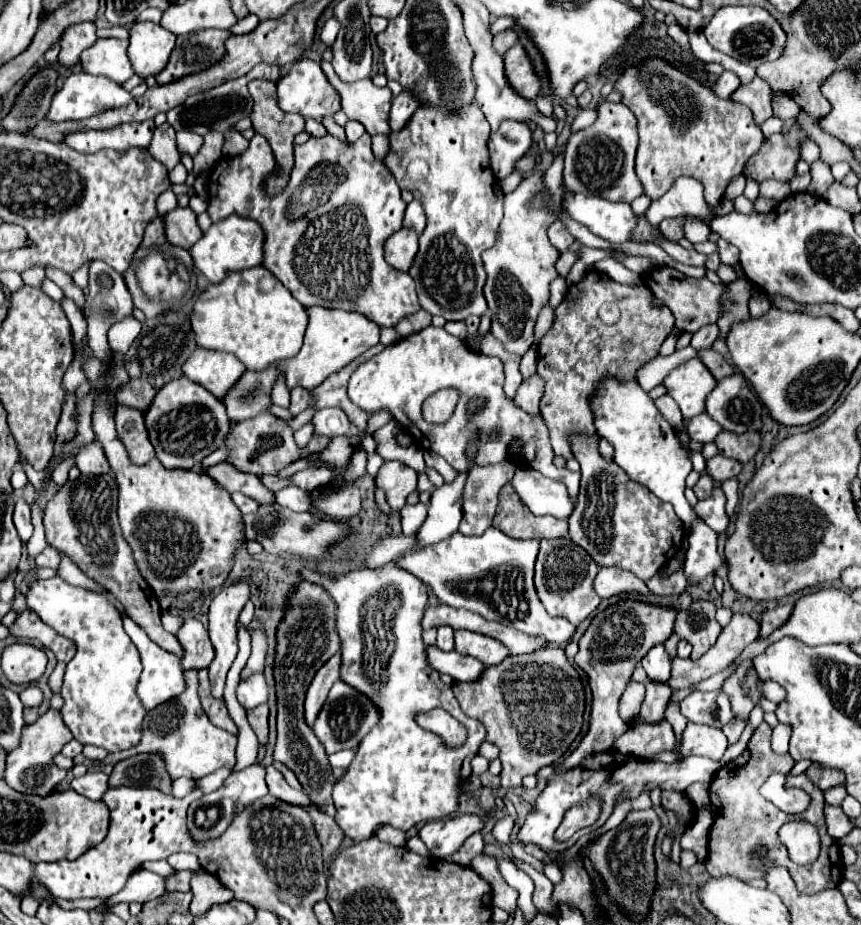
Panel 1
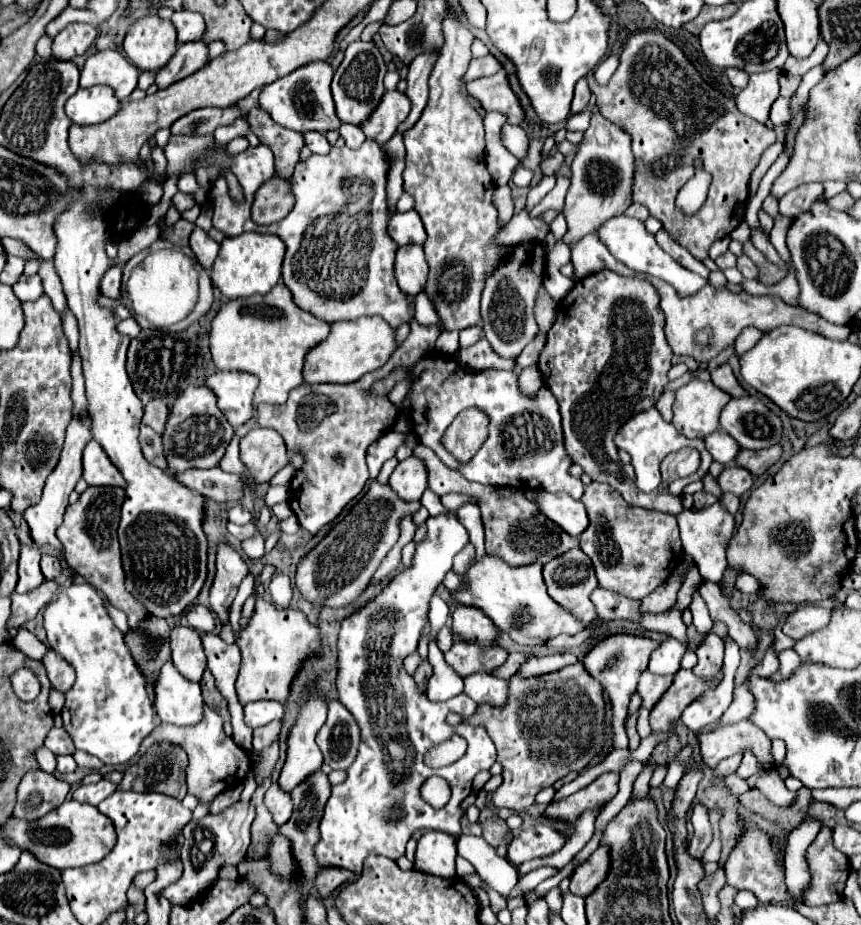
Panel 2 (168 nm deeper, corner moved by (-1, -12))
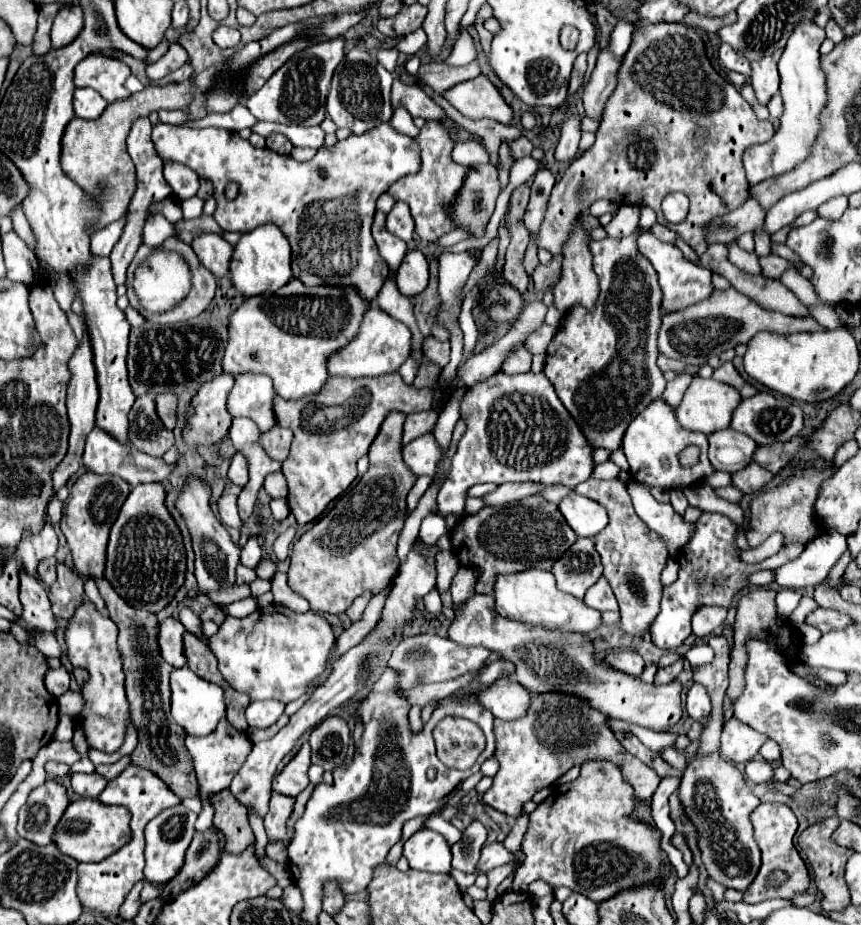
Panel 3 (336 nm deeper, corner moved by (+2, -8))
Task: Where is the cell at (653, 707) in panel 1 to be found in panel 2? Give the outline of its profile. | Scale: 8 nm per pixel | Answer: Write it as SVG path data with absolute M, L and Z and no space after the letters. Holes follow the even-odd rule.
M648 670L646 672L642 672L642 676L640 676L640 684L638 684L638 692L640 692L640 696L642 696L642 704L650 710L660 698L662 698L662 694L670 688L670 684L672 684L672 678L674 676L654 676L654 674L650 674Z

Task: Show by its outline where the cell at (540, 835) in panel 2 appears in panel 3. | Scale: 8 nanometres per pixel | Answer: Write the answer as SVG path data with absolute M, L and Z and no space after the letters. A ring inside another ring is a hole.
M493 842L493 844L487 844L483 846L481 850L481 860L479 860L479 866L477 870L483 874L487 870L493 870L497 866L503 866L503 864L509 864L517 858L523 858L523 850L519 852L511 852L505 848L503 842Z

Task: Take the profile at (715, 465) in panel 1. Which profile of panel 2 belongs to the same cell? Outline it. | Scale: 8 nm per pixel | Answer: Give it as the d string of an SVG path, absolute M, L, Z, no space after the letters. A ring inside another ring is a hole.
M730 464L728 468L724 468L724 472L718 478L718 484L722 488L722 492L732 492L736 496L742 496L746 490L752 488L754 484L754 476L736 464Z

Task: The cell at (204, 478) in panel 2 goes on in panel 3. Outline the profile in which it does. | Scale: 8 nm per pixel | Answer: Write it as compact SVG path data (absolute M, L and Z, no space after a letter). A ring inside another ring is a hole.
M95 428L87 436L87 444L85 444L85 452L83 452L83 466L89 472L93 472L93 474L121 476L131 486L137 486L139 482L161 482L161 480L167 480L177 464L167 464L163 458L153 458L153 456L147 456L147 454L141 454L131 444L123 446L113 436L107 436L107 432Z

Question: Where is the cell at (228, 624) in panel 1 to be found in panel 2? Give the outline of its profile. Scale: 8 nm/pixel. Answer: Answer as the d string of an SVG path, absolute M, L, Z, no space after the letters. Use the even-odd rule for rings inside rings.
M220 542L216 552L216 576L210 588L210 608L222 622L228 620L228 608L236 596L242 578L248 574L248 566L230 542Z

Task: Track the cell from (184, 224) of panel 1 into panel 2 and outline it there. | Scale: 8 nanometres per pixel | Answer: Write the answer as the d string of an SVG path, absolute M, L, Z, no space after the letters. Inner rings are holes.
M194 228L192 236L190 236L190 248L196 254L198 262L202 264L202 268L210 270L214 264L214 256L218 256L220 244L214 242L202 228Z

